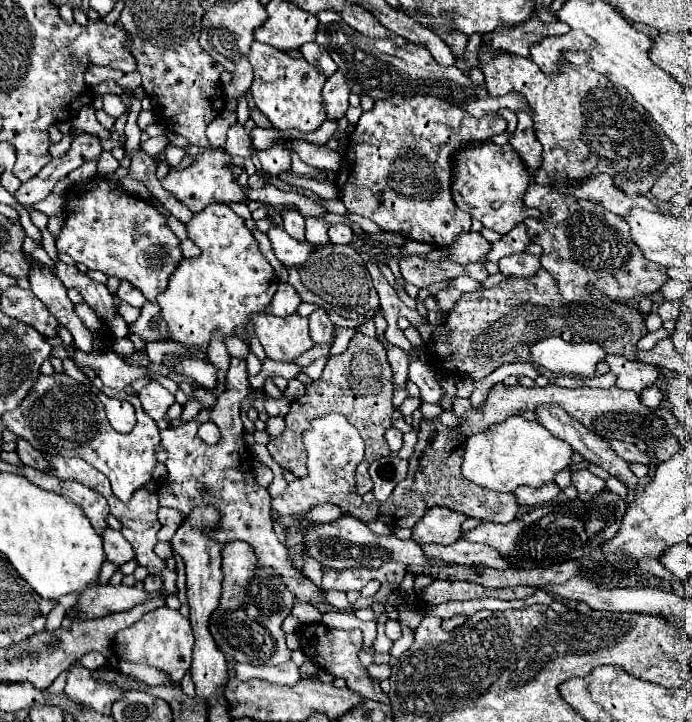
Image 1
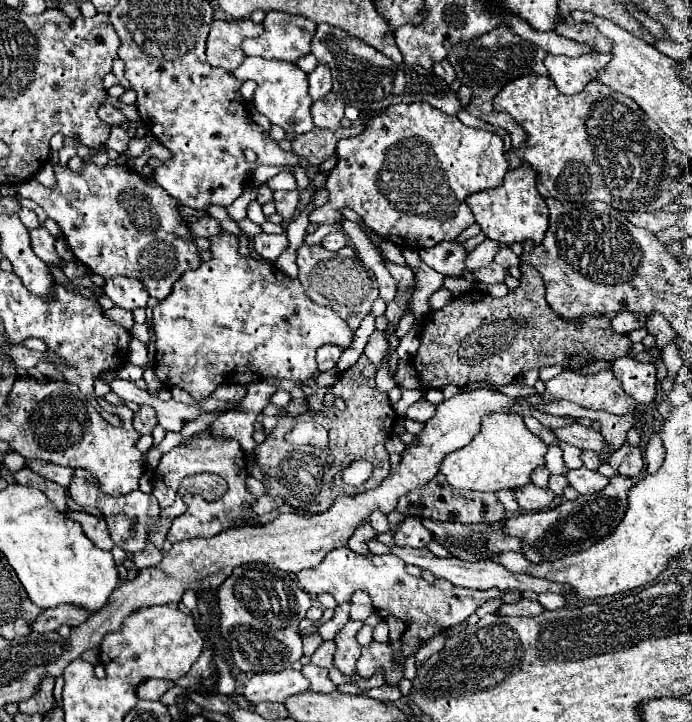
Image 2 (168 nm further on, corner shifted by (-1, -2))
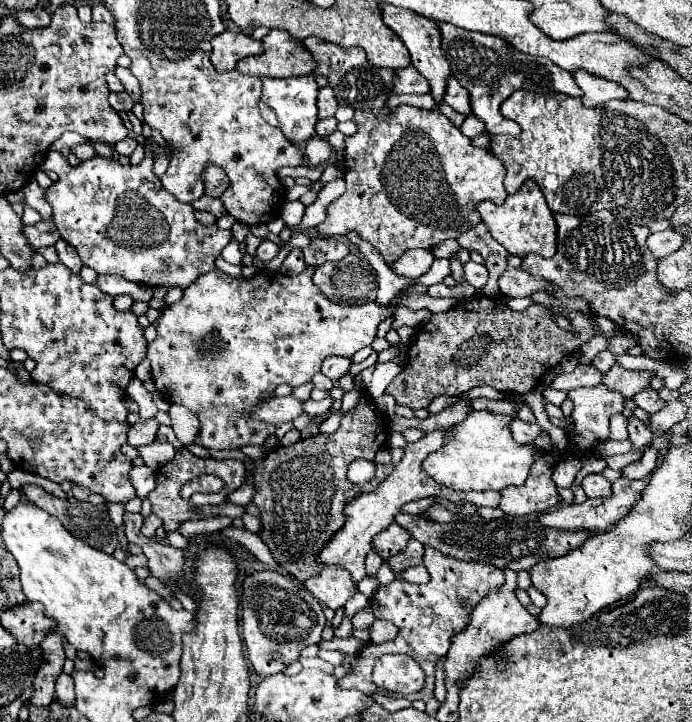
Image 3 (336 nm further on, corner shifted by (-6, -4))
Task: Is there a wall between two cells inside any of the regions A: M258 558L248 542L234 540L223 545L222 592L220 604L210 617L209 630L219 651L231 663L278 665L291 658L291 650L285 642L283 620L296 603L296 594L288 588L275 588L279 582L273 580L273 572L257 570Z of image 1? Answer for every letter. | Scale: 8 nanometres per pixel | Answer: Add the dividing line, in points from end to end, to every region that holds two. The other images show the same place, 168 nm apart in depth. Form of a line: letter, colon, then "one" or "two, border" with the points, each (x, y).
A: one

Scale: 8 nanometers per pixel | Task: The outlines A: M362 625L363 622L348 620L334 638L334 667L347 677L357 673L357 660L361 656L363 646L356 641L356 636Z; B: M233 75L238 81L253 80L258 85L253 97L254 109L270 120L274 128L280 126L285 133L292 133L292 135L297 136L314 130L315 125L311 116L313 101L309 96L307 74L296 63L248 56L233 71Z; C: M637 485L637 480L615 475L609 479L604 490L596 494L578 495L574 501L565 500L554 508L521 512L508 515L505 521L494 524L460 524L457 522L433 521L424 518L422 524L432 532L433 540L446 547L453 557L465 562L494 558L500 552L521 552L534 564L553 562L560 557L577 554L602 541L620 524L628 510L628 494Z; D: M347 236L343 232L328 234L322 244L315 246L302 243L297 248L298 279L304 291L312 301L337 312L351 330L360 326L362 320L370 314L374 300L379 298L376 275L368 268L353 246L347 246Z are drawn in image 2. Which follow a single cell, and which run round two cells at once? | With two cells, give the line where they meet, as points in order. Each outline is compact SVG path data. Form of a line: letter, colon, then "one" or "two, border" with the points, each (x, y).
A: one
B: one
C: two, border (504, 521), (500, 527), (508, 535), (514, 536), (520, 542), (521, 550)
D: two, border (321, 245), (331, 251), (336, 251), (346, 245)

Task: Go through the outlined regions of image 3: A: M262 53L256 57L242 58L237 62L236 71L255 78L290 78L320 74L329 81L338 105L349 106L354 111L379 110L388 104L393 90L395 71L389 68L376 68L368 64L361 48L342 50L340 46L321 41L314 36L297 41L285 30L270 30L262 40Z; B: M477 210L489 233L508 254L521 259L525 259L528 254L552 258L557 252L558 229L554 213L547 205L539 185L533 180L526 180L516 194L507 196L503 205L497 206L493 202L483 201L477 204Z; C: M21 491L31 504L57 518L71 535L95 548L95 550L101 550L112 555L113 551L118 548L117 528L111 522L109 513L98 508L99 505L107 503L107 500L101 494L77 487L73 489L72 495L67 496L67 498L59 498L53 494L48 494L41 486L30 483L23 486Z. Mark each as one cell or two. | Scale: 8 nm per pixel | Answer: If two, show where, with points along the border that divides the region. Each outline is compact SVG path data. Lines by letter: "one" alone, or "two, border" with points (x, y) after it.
A: two, border (302, 41), (301, 45), (313, 58), (315, 64), (312, 73)
B: one
C: two, border (72, 495), (85, 501), (97, 506)

